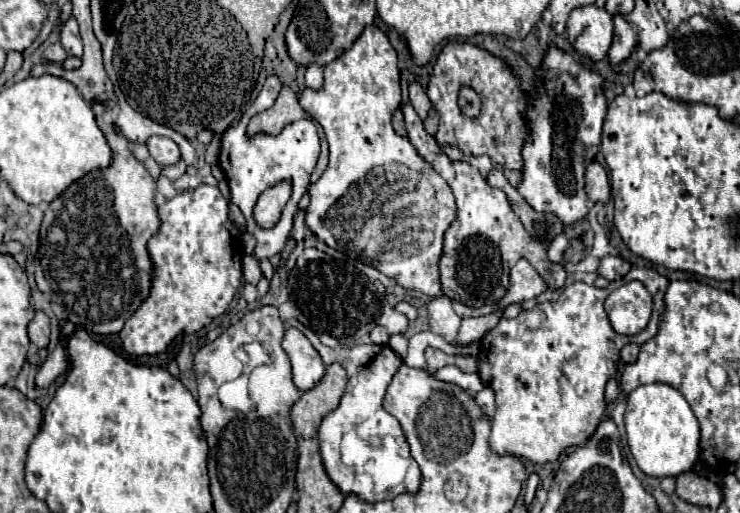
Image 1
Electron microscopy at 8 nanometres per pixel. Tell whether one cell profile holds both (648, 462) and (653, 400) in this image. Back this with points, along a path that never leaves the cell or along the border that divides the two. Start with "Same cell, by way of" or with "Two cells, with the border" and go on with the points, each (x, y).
Same cell, by way of (652, 445), (659, 418)

